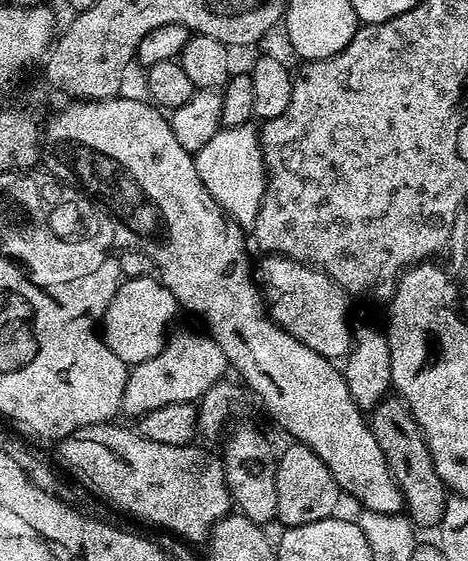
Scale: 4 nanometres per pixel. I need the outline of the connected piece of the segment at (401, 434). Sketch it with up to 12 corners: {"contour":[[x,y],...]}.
{"contour":[[408,405],[370,425],[417,528],[439,527],[450,491]]}

